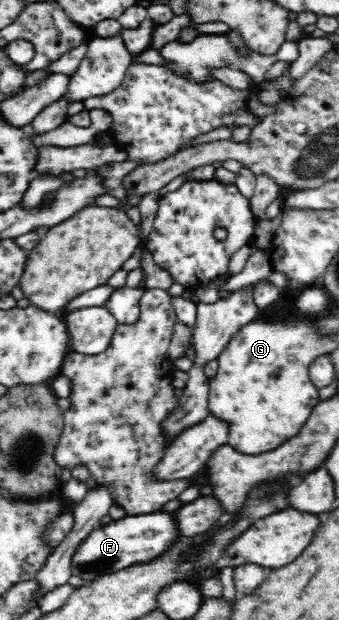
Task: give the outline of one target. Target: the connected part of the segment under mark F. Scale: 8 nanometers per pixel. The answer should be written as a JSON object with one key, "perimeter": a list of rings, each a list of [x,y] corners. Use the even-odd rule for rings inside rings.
{"perimeter":[[[160,510],[148,514],[128,516],[113,520],[93,530],[82,544],[78,545],[72,557],[72,574],[80,576],[87,583],[102,575],[118,572],[123,568],[146,564],[162,556],[182,536],[175,512]]]}

